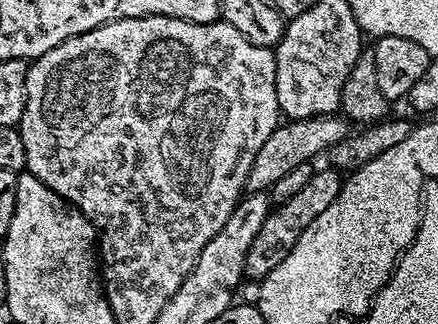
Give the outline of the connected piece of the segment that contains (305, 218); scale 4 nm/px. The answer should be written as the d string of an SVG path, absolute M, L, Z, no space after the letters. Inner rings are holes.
M336 169L324 170L314 170L311 181L307 181L307 185L303 185L303 189L299 189L299 193L291 197L291 201L270 210L267 221L263 221L263 229L255 233L255 241L251 241L251 249L247 253L245 274L250 280L265 279L267 273L271 273L271 269L275 269L275 265L279 265L279 261L283 261L283 257L287 257L287 253L295 249L295 241L303 237L303 229L307 229L307 225L311 225L311 221L315 221L315 217L319 217L319 213L323 213L323 209L327 209L327 205L331 205L335 197L339 197L343 182L342 172Z

